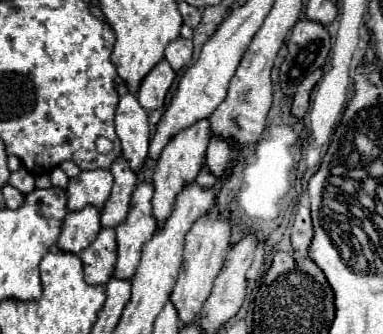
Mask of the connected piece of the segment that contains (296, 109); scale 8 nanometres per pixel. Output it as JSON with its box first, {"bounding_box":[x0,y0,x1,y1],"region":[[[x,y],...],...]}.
{"bounding_box":[291,69,321,119],"region":[[[315,69],[315,73],[309,73],[305,77],[305,81],[299,85],[299,89],[295,91],[295,97],[293,97],[293,105],[291,105],[291,115],[295,119],[303,119],[307,109],[309,109],[309,95],[311,95],[311,89],[315,87],[315,83],[319,81],[321,77],[321,69]]]}

